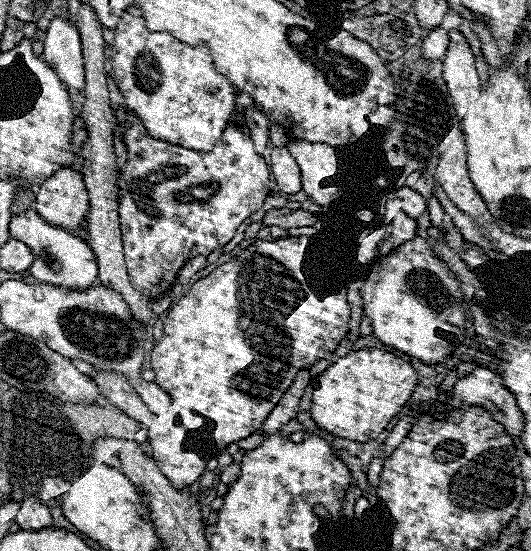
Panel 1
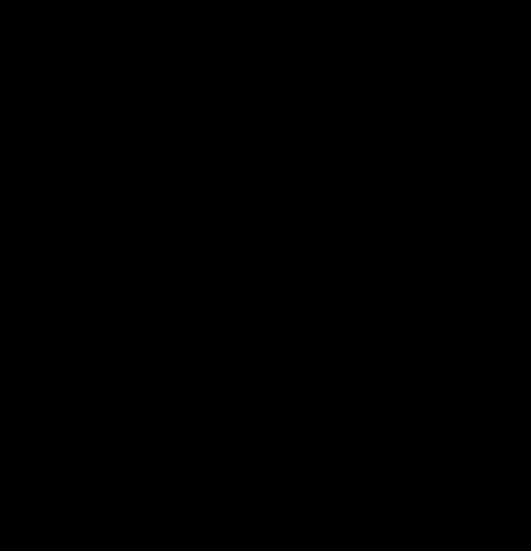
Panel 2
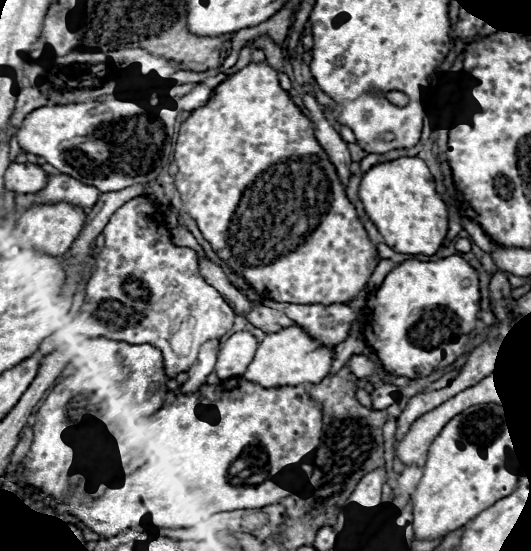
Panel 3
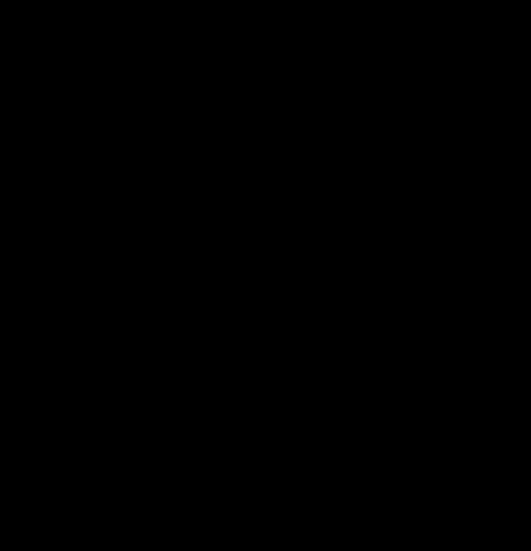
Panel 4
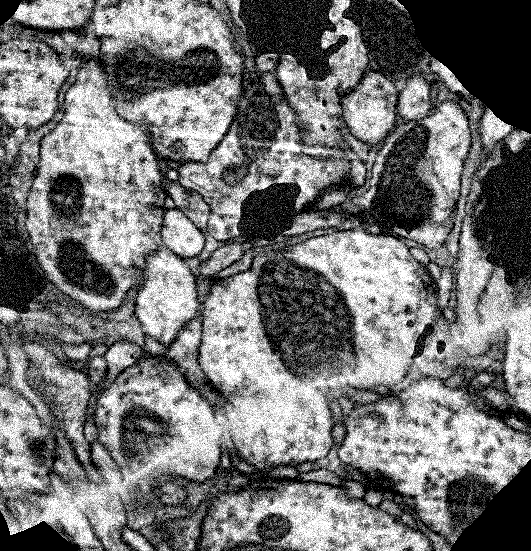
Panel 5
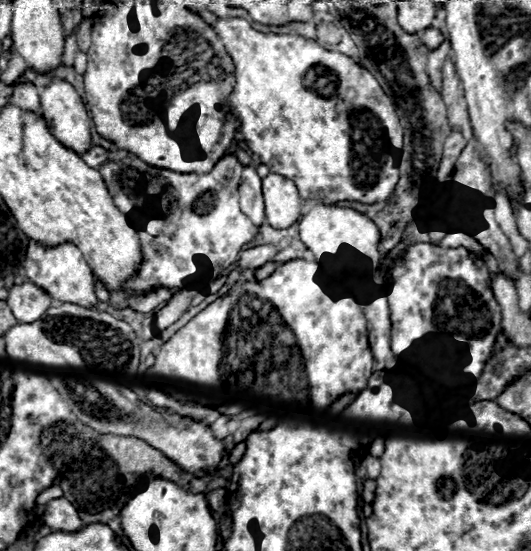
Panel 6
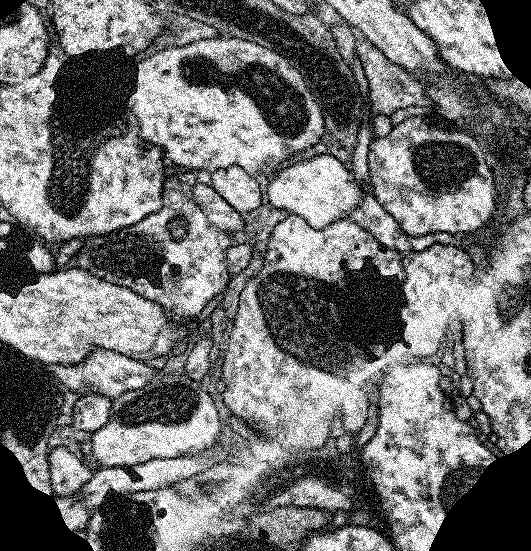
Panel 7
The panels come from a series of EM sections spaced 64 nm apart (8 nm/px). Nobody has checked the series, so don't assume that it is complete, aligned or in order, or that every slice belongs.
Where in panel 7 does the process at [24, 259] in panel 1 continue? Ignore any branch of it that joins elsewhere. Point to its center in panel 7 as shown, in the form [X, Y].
[90, 413]

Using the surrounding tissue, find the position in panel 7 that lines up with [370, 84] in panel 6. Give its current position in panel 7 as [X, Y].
[241, 44]

